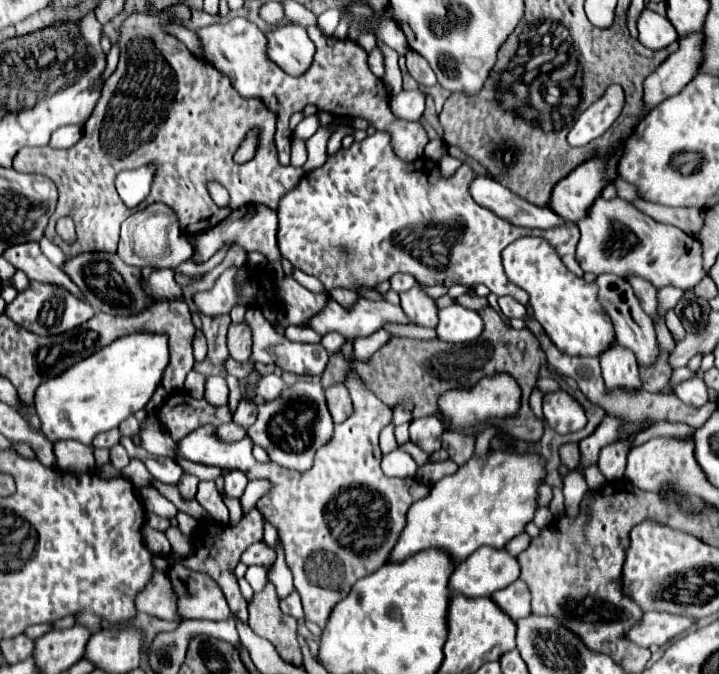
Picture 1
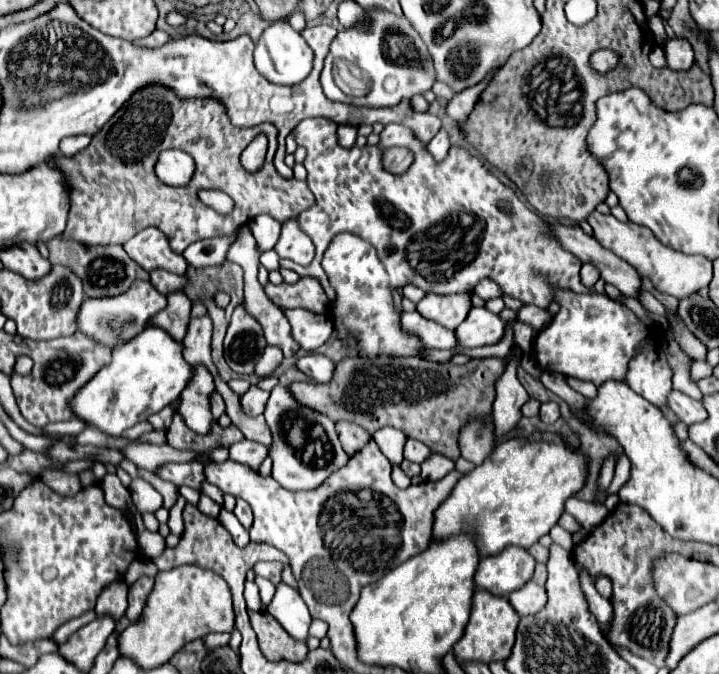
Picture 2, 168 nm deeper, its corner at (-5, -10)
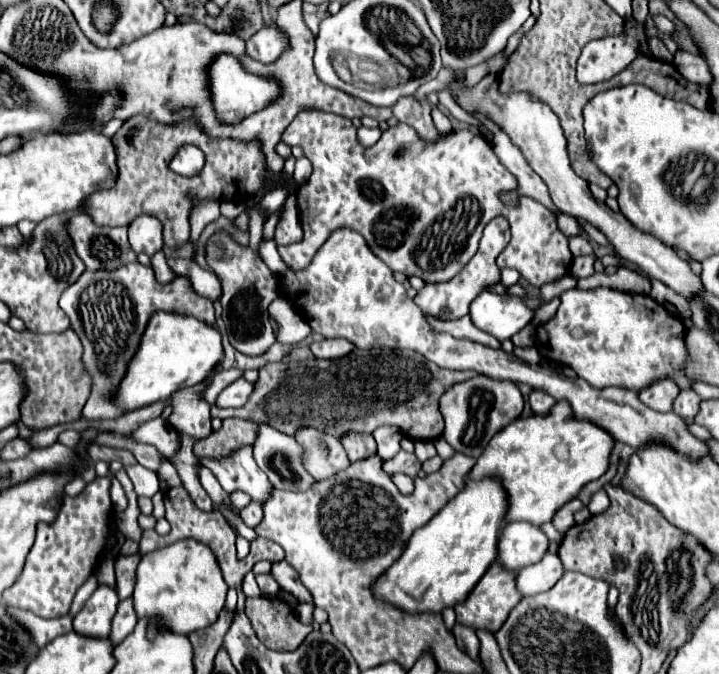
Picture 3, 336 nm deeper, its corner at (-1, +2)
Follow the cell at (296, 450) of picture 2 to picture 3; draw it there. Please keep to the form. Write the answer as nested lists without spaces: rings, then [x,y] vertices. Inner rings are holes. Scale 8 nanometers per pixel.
[[[299,428],[299,432],[295,432],[295,440],[303,448],[303,466],[315,480],[325,480],[351,464],[347,460],[347,452],[343,452],[341,440],[329,432]]]

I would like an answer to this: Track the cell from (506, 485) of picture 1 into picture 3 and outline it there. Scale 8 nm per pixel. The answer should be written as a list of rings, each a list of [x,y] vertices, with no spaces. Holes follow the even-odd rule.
[[[557,402],[547,416],[525,416],[499,430],[477,458],[467,480],[499,478],[507,492],[505,524],[529,522],[541,526],[591,480],[605,474],[613,438],[599,426],[577,420],[567,402]]]

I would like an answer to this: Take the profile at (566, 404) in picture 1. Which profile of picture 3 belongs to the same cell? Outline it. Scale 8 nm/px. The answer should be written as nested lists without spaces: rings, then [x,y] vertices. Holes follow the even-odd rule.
[[[533,390],[531,396],[529,396],[531,410],[533,410],[535,414],[539,414],[539,416],[545,416],[547,412],[551,412],[551,408],[555,406],[555,402],[557,402],[557,400],[555,400],[553,396],[549,396],[549,394],[541,392],[541,390]]]

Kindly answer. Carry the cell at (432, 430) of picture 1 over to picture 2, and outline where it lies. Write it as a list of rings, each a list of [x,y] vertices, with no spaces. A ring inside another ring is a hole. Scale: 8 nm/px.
[[[431,454],[423,464],[421,464],[421,478],[423,480],[431,480],[437,482],[443,476],[447,476],[453,470],[453,460],[449,460],[447,456],[439,456],[439,454]]]

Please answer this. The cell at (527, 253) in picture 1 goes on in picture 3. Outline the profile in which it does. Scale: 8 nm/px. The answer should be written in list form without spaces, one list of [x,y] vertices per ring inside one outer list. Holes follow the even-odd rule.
[[[573,288],[561,294],[561,304],[553,320],[535,330],[535,348],[543,358],[573,368],[579,378],[587,380],[595,388],[619,386],[641,390],[659,378],[673,378],[679,388],[689,388],[691,380],[683,374],[683,364],[687,360],[683,338],[683,322],[671,316],[663,304],[645,294],[631,294],[613,288],[595,288],[587,292]]]

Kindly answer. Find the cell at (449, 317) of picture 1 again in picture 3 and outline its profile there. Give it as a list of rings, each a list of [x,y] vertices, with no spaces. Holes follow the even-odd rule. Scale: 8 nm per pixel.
[[[481,292],[471,302],[469,318],[477,328],[503,342],[533,318],[533,310],[529,310],[517,296]]]

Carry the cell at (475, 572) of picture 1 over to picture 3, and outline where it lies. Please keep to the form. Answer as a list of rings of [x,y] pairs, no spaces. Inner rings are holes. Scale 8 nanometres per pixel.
[[[511,522],[505,524],[499,534],[495,562],[505,570],[517,572],[529,564],[539,562],[547,552],[547,546],[549,540],[537,526],[527,522]]]

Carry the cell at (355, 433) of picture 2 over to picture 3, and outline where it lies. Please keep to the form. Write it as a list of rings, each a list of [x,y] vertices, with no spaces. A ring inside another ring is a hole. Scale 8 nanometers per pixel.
[[[347,432],[347,436],[341,436],[341,444],[347,450],[347,456],[351,462],[365,458],[377,450],[375,440],[371,434],[357,434],[357,432]]]

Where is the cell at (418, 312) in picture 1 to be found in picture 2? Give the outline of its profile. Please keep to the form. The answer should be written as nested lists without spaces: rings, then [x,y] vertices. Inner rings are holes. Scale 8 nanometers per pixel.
[[[473,292],[465,294],[451,294],[451,296],[439,296],[439,294],[427,294],[419,304],[417,312],[427,318],[443,324],[445,328],[455,330],[461,320],[471,310],[471,296]]]

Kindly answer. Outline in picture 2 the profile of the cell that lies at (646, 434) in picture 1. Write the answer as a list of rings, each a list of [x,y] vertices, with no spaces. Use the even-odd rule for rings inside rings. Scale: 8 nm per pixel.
[[[623,453],[617,461],[614,477],[610,486],[607,490],[605,490],[605,492],[603,492],[603,494],[599,494],[599,496],[597,496],[597,500],[595,500],[595,502],[597,502],[597,504],[603,504],[607,496],[617,493],[621,486],[623,486],[623,484],[625,484],[625,482],[629,479],[630,469],[631,463],[627,456]]]

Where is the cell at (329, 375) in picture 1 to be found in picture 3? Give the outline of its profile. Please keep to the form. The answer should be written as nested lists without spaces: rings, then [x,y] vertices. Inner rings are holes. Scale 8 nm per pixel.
[[[353,350],[337,360],[309,360],[309,362],[275,362],[265,364],[259,370],[259,380],[255,392],[243,408],[215,408],[211,406],[211,416],[217,418],[245,418],[251,422],[267,422],[279,432],[295,434],[301,426],[315,426],[333,436],[343,436],[345,432],[373,432],[381,424],[395,424],[403,434],[415,440],[435,440],[443,434],[443,416],[439,416],[439,396],[447,392],[453,384],[479,376],[479,372],[459,372],[439,368],[437,364],[425,360],[421,354],[411,350]]]

